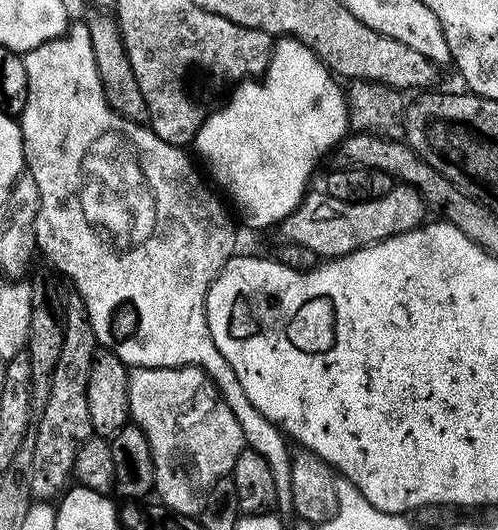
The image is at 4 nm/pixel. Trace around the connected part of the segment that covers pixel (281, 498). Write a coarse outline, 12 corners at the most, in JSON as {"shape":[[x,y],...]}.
{"shape":[[86,20],[23,54],[35,243],[128,367],[198,365],[292,512],[217,351],[235,225],[106,102]]}

